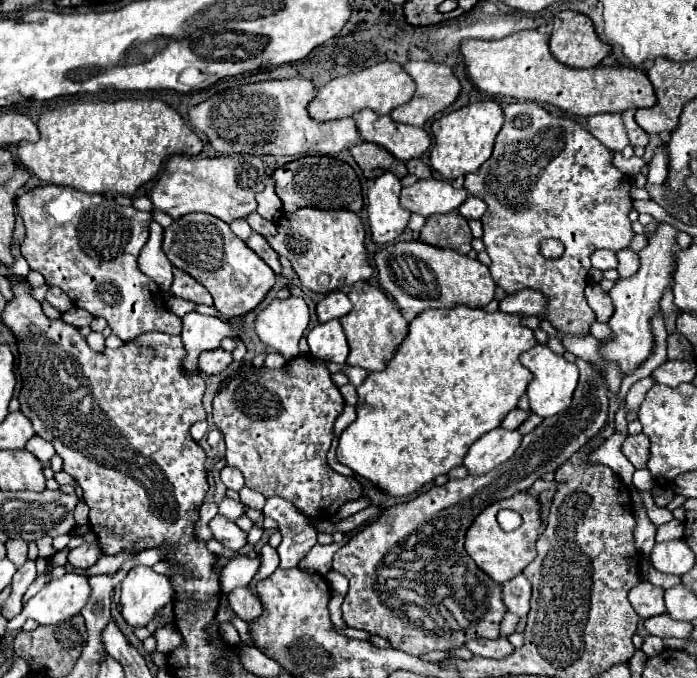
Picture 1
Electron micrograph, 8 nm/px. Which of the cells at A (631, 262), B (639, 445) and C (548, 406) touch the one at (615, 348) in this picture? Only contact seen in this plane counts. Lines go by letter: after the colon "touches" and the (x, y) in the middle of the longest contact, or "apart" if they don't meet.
A: touches (635, 271)
B: apart
C: apart

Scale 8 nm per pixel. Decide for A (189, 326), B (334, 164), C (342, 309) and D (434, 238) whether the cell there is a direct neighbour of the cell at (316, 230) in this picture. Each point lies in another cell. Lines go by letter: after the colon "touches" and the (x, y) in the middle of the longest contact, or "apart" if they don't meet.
A: apart
B: touches (322, 209)
C: touches (335, 290)
D: apart

